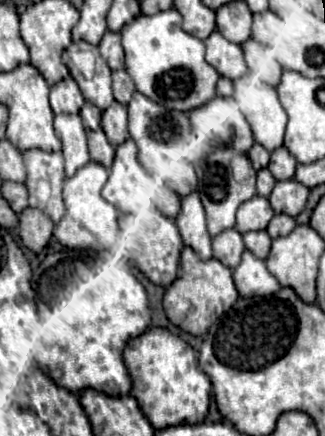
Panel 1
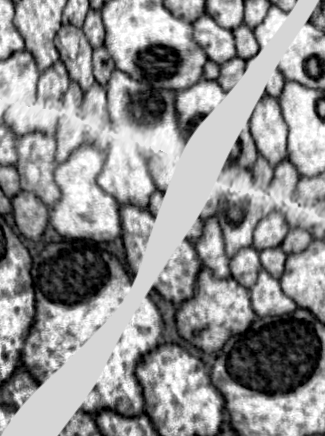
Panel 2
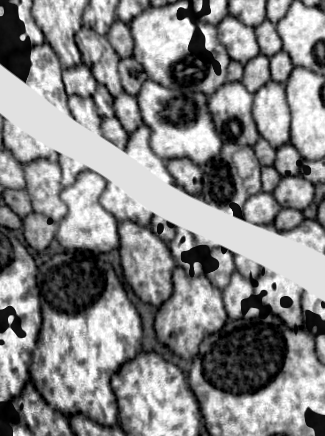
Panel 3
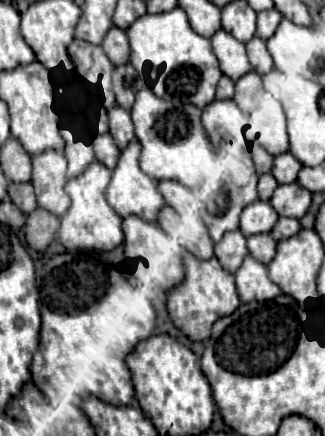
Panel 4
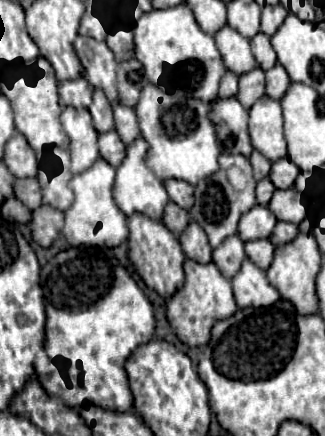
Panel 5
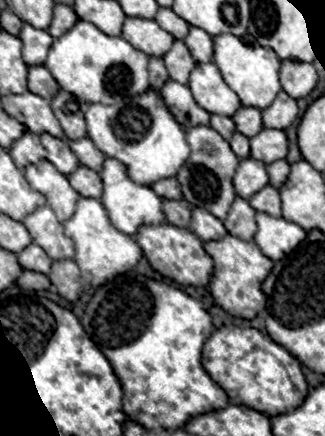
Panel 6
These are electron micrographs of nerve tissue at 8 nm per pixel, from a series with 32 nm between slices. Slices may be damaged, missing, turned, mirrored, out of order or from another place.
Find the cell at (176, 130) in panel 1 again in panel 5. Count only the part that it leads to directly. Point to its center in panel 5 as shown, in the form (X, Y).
(184, 145)

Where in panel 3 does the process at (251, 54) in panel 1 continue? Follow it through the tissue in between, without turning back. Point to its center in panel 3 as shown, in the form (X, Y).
(270, 45)

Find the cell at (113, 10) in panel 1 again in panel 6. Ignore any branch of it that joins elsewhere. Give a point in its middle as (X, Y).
(37, 43)

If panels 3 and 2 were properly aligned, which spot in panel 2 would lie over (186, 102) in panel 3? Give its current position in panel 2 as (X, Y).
(155, 96)

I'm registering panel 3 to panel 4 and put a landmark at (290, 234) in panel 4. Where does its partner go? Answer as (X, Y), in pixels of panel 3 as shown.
(295, 224)

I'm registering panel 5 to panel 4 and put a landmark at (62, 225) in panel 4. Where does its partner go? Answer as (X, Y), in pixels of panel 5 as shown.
(65, 221)

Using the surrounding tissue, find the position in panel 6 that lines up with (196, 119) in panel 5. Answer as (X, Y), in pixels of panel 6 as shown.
(144, 115)

